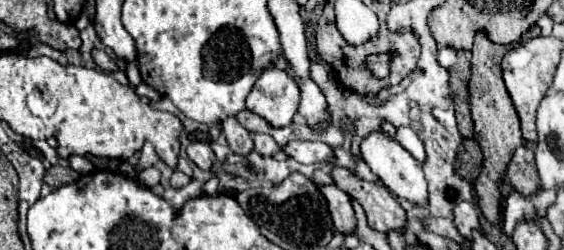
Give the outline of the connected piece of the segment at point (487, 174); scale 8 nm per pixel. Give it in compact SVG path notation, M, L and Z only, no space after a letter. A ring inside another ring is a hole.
M477 33L475 35L475 45L473 45L473 59L471 59L471 79L469 79L469 93L471 93L471 117L475 123L475 131L479 135L479 145L485 155L483 171L479 179L475 181L475 193L479 197L479 209L483 211L485 219L493 225L501 223L501 179L507 173L507 165L513 157L513 151L523 145L521 137L521 123L519 115L513 107L513 101L505 89L503 77L501 77L501 59L509 51L509 45L497 45L491 43L485 35Z

